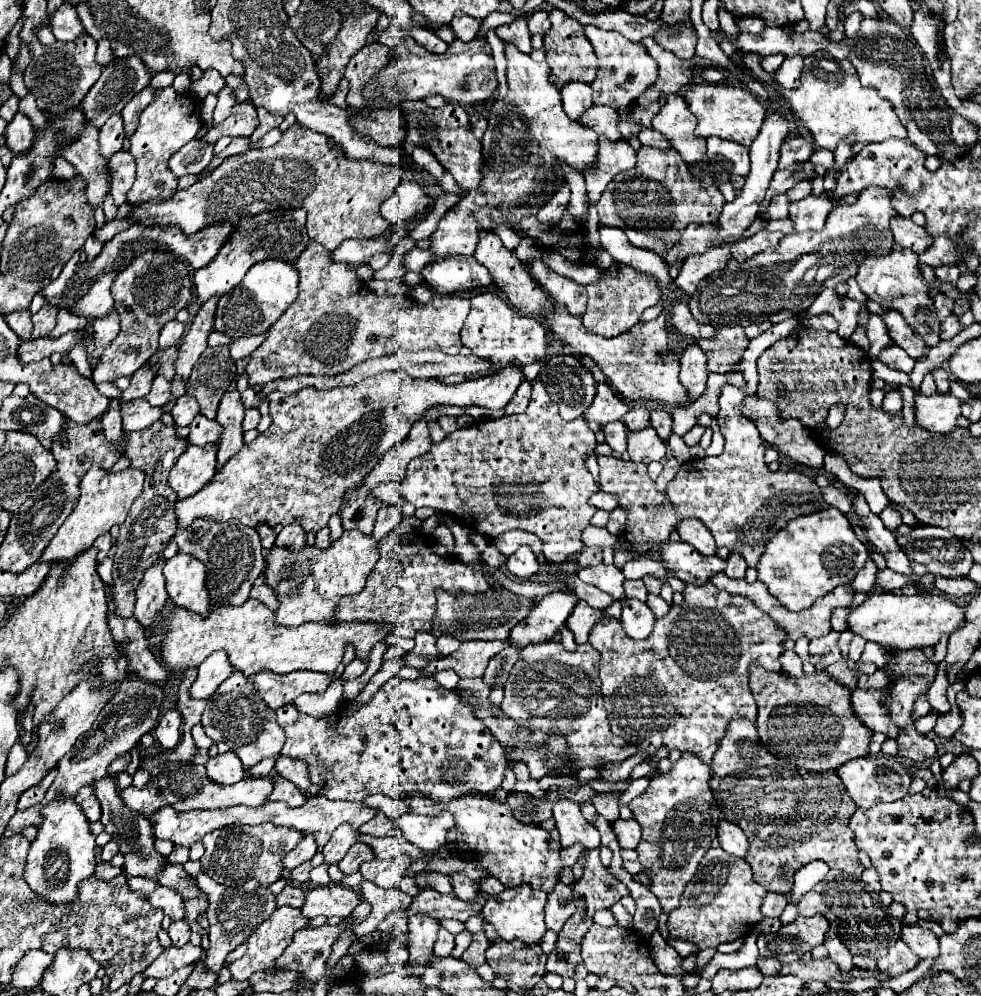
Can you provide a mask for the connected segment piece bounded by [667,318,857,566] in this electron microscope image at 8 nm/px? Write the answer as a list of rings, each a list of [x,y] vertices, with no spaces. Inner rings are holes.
[[[789,318],[785,322],[773,324],[767,332],[749,340],[741,364],[733,366],[733,370],[741,370],[745,374],[747,388],[723,386],[719,398],[721,410],[717,416],[717,424],[721,428],[721,434],[725,436],[725,450],[719,456],[705,456],[701,460],[689,460],[687,464],[681,464],[677,476],[667,484],[667,496],[677,516],[699,518],[711,530],[717,547],[727,547],[730,551],[739,552],[749,566],[757,566],[767,546],[765,542],[769,542],[789,520],[801,514],[815,512],[817,506],[833,506],[847,514],[853,506],[853,494],[857,494],[857,490],[843,488],[839,484],[819,488],[811,478],[795,470],[771,472],[763,462],[765,444],[759,436],[759,430],[741,414],[743,398],[757,392],[757,358],[765,348],[789,336],[797,328],[797,324],[797,320]]]

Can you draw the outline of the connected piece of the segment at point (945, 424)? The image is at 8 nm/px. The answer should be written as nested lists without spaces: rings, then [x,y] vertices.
[[[931,394],[915,396],[915,420],[921,428],[929,432],[947,434],[957,426],[957,416],[961,414],[961,402],[953,394]]]

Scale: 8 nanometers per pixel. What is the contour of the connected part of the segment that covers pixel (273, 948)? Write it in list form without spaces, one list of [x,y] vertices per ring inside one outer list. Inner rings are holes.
[[[283,906],[283,908],[277,908],[271,918],[267,918],[259,928],[253,930],[253,934],[249,936],[247,940],[247,952],[241,960],[235,960],[231,962],[227,968],[231,970],[231,976],[233,980],[249,980],[249,976],[257,970],[271,970],[275,966],[275,960],[279,958],[279,954],[283,954],[283,950],[289,946],[291,938],[293,938],[293,932],[307,926],[309,920],[301,916],[301,910],[299,908],[291,908],[291,906]]]

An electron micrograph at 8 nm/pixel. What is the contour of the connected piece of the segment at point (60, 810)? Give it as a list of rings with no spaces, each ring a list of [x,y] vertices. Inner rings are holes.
[[[73,798],[51,802],[43,808],[43,816],[45,822],[39,824],[39,834],[29,848],[23,878],[45,902],[75,904],[79,898],[77,884],[95,872],[95,836],[89,830],[89,820],[81,814]]]

